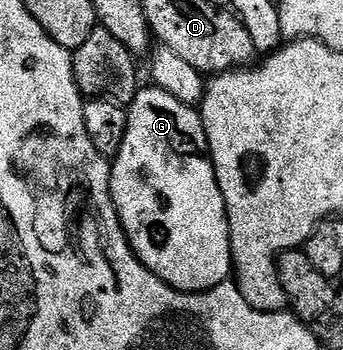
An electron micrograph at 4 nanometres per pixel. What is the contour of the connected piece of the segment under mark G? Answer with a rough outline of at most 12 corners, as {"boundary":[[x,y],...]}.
{"boundary":[[137,89],[110,162],[136,259],[186,294],[233,273],[204,122]]}

